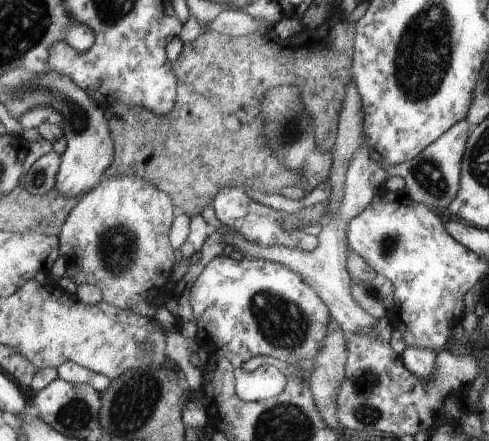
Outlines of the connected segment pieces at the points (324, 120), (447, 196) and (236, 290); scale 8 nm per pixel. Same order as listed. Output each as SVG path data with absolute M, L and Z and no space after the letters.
M340 9L331 14L313 29L304 27L291 38L281 39L265 32L261 35L236 37L218 31L204 31L194 40L185 42L178 60L173 65L179 80L179 98L176 106L167 115L155 115L148 109L114 102L110 105L113 118L111 130L115 134L115 161L105 175L132 175L164 191L174 200L179 213L189 217L200 215L206 206L212 206L220 190L232 187L253 188L265 193L277 194L282 188L300 187L301 174L285 165L274 154L266 134L264 118L260 116L260 102L264 94L280 84L295 86L304 98L304 110L308 110L315 122L315 141L321 151L331 150L338 140L338 126L347 88L351 82L351 66L355 54L355 22Z
M464 118L452 125L438 140L428 145L418 157L406 161L400 166L390 166L388 174L402 176L405 180L404 192L417 203L432 206L433 211L444 211L454 202L460 182L460 160L463 159L466 143L472 130L471 122Z
M219 256L213 258L201 272L201 275L196 279L194 286L191 288L191 307L193 310L194 321L197 326L198 334L195 334L195 341L198 342L199 348L204 349L210 353L211 356L217 358L227 358L234 368L242 368L243 364L255 356L262 355L283 360L290 364L296 364L299 360L312 360L315 355L323 348L323 339L327 336L329 331L329 322L331 320L331 313L327 303L321 298L317 290L304 281L303 276L287 266L279 262L272 262L264 259L238 259L229 256Z

